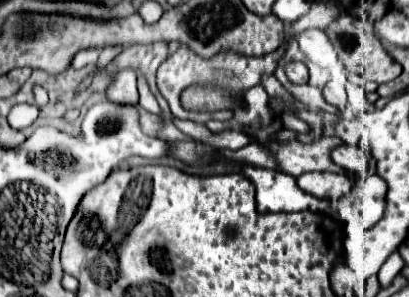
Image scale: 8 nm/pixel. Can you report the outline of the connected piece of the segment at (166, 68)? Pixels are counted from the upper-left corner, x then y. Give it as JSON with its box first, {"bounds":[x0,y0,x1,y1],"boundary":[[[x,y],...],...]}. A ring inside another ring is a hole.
{"bounds":[157,45,285,125],"boundary":[[[179,45],[179,49],[169,55],[165,59],[165,63],[159,67],[157,71],[157,87],[161,91],[161,95],[169,101],[169,107],[171,107],[171,113],[175,117],[179,117],[177,113],[181,113],[183,117],[179,119],[191,119],[195,123],[201,123],[205,125],[207,121],[231,121],[233,119],[233,111],[217,111],[217,113],[189,113],[181,107],[179,103],[179,95],[185,87],[189,85],[195,85],[195,83],[219,83],[221,87],[227,87],[231,91],[237,91],[241,93],[243,87],[255,87],[255,85],[261,85],[263,83],[263,77],[265,75],[273,75],[275,69],[277,69],[277,63],[283,59],[285,55],[285,49],[279,47],[277,51],[265,55],[265,57],[245,57],[245,55],[239,55],[235,51],[221,51],[209,59],[197,55],[191,47],[187,45]]]}

